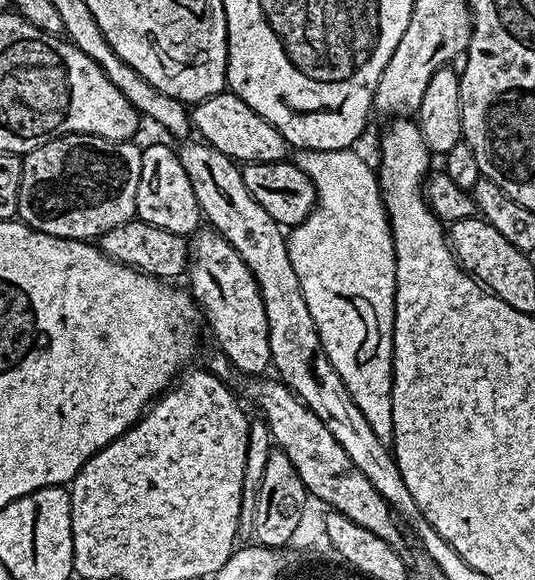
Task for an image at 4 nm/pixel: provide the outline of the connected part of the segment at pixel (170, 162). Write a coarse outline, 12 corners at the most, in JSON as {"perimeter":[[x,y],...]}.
{"perimeter":[[144,145],[136,217],[191,236],[202,214],[180,154]]}

